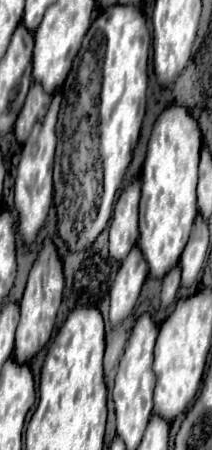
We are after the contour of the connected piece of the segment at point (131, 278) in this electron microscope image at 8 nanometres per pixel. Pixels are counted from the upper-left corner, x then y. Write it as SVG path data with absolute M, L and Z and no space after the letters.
M135 246L135 250L131 250L131 254L127 254L127 258L121 262L115 282L109 290L109 298L111 298L109 320L113 326L117 326L133 312L145 276L147 276L147 262L141 250Z

